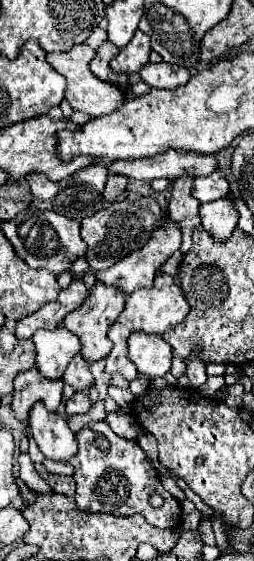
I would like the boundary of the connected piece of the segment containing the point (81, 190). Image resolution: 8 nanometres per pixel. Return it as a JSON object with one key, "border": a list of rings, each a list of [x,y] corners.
{"border":[[[93,163],[89,167],[83,167],[79,169],[77,173],[69,175],[67,179],[63,181],[49,181],[47,177],[43,175],[29,175],[27,177],[27,183],[31,187],[31,195],[33,195],[33,205],[37,209],[43,209],[43,211],[57,211],[59,215],[67,215],[69,219],[83,219],[87,215],[93,215],[97,213],[99,209],[105,207],[105,199],[103,199],[103,187],[105,187],[105,181],[107,181],[107,165],[103,163]]]}

